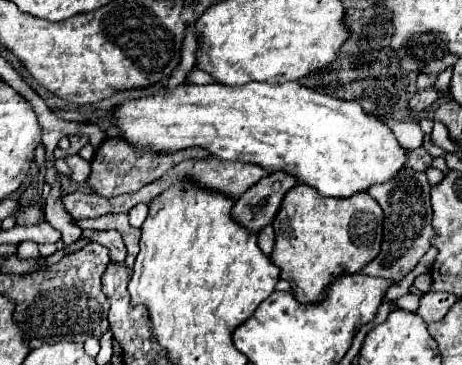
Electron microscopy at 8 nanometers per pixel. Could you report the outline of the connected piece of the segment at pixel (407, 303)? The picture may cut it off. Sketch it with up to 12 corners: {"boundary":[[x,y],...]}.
{"boundary":[[408,293],[395,300],[401,310],[415,312],[421,294]]}

